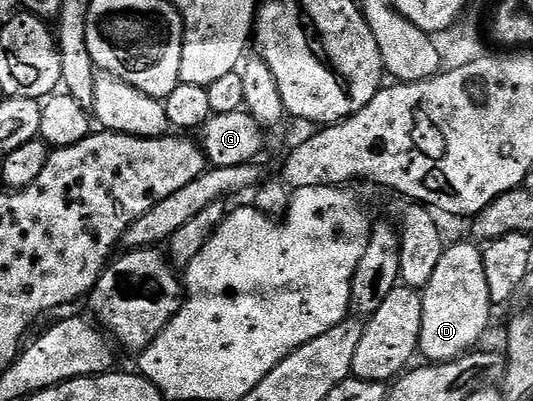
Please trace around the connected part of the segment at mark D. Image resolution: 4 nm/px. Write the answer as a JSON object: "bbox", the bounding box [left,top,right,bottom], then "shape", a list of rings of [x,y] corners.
{"bbox":[417,244,495,362],"shape":[[[450,244],[421,293],[423,323],[419,327],[417,347],[426,362],[454,361],[457,357],[465,356],[474,347],[480,346],[477,344],[481,336],[489,329],[489,316],[495,309],[487,291],[483,252],[476,244],[473,245]]]}

